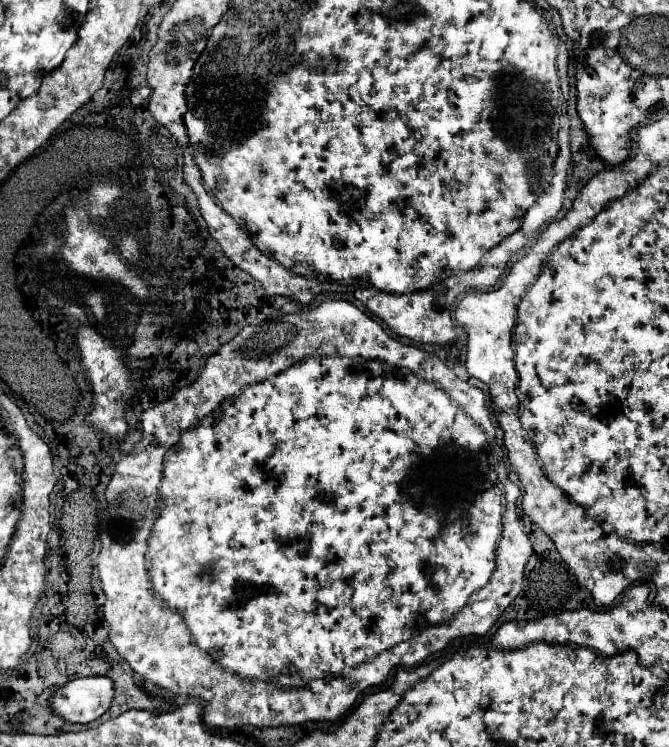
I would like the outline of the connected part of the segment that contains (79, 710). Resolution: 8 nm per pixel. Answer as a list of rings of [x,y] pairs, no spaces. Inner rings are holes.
[[[89,676],[67,682],[49,698],[49,708],[73,724],[89,724],[109,710],[113,682],[105,676]]]

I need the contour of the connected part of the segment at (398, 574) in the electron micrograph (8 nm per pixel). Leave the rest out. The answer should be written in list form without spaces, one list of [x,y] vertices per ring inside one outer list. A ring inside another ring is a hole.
[[[323,300],[303,314],[285,314],[277,322],[267,322],[263,326],[247,326],[231,342],[223,344],[213,356],[207,358],[199,376],[189,386],[179,388],[169,400],[145,410],[141,416],[141,430],[143,430],[143,436],[133,448],[137,452],[127,454],[117,462],[111,482],[105,490],[105,498],[109,502],[109,518],[99,526],[101,552],[97,556],[99,580],[101,580],[103,592],[107,596],[105,606],[103,606],[103,614],[111,626],[109,640],[111,640],[113,648],[129,662],[129,666],[137,674],[141,674],[143,680],[149,680],[149,682],[157,684],[159,688],[173,692],[175,696],[201,698],[203,710],[205,710],[205,714],[203,714],[205,724],[209,728],[235,728],[235,726],[247,726],[247,724],[259,726],[259,728],[267,728],[267,726],[273,728],[273,726],[297,726],[303,722],[337,722],[355,705],[357,696],[365,690],[365,686],[369,688],[369,686],[377,686],[377,684],[385,682],[393,668],[397,668],[397,666],[411,668],[411,666],[423,662],[429,654],[443,650],[453,638],[471,636],[471,634],[485,636],[487,630],[501,616],[501,612],[521,592],[525,564],[533,554],[533,544],[517,518],[515,506],[517,506],[517,498],[519,498],[519,488],[515,484],[513,484],[513,490],[509,490],[509,494],[507,494],[507,510],[503,514],[503,506],[505,506],[503,484],[497,478],[497,464],[503,458],[503,450],[495,444],[495,440],[487,438],[487,434],[495,436],[495,426],[491,422],[491,414],[489,414],[487,398],[485,398],[483,390],[473,388],[463,380],[457,380],[457,376],[439,358],[429,356],[427,352],[423,352],[415,346],[407,346],[407,344],[397,342],[375,320],[371,320],[365,312],[361,312],[357,306],[353,306],[345,300]],[[347,668],[354,669],[351,674],[339,676]]]

